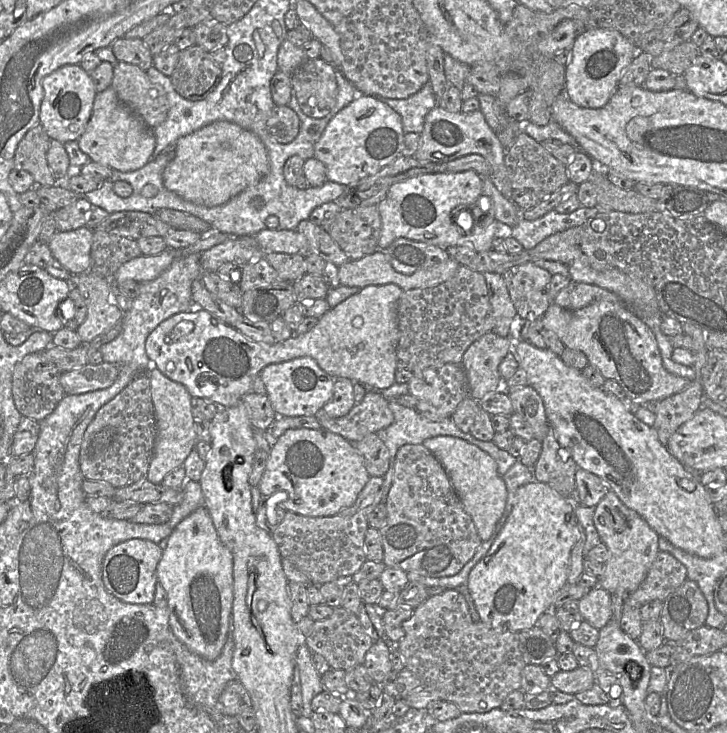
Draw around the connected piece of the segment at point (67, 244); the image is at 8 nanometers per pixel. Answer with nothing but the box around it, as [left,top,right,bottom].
[49,227,93,275]

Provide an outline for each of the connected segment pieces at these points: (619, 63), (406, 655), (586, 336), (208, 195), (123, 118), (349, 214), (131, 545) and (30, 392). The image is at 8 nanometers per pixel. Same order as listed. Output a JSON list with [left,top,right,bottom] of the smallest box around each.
[[565,29,638,109],[397,589,527,713],[542,301,691,404],[163,121,269,207],[78,87,156,172],[329,205,381,260],[102,538,163,604],[12,352,65,421]]

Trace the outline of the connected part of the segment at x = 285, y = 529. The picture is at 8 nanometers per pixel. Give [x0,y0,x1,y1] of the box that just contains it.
[271,476,384,586]

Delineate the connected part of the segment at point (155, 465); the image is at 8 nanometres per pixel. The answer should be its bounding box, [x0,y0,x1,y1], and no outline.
[146,367,198,484]

